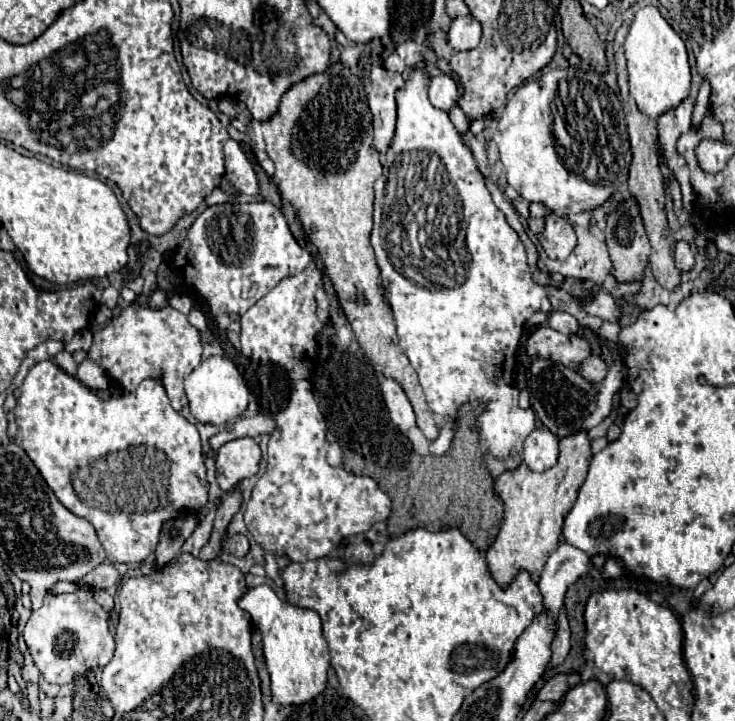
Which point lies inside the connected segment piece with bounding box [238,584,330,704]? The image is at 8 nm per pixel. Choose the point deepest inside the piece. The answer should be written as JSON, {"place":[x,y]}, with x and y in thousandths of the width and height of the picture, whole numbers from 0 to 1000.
{"place":[404,911]}

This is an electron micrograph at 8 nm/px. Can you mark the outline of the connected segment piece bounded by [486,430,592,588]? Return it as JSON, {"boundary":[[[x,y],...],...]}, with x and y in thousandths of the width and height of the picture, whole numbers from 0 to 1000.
{"boundary":[[[797,596],[781,599],[778,605],[762,607],[762,632],[748,652],[729,657],[707,644],[678,660],[672,680],[686,696],[686,721],[672,755],[661,766],[661,782],[680,816],[691,816],[705,793],[713,791],[724,799],[724,804],[735,804],[746,771],[762,755],[767,716],[784,696],[786,677],[795,669],[805,635],[803,616],[805,610]]]}

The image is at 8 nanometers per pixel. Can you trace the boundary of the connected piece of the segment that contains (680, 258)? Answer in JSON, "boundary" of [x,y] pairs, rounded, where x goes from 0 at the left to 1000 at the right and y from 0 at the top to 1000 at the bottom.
{"boundary":[[[922,336],[920,350],[917,350],[917,361],[920,361],[920,372],[925,377],[939,377],[939,372],[944,369],[944,347],[941,347],[941,341],[933,338],[933,336]]]}

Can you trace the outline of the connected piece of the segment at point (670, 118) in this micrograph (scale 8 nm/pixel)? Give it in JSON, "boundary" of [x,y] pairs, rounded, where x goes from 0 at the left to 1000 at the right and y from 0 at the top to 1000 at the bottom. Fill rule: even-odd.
{"boundary":[[[933,136],[920,150],[895,161],[895,194],[901,200],[906,225],[931,225],[931,219],[920,214],[917,202],[920,202],[920,194],[925,191],[925,186],[939,180],[941,153],[944,153],[944,139]]]}

